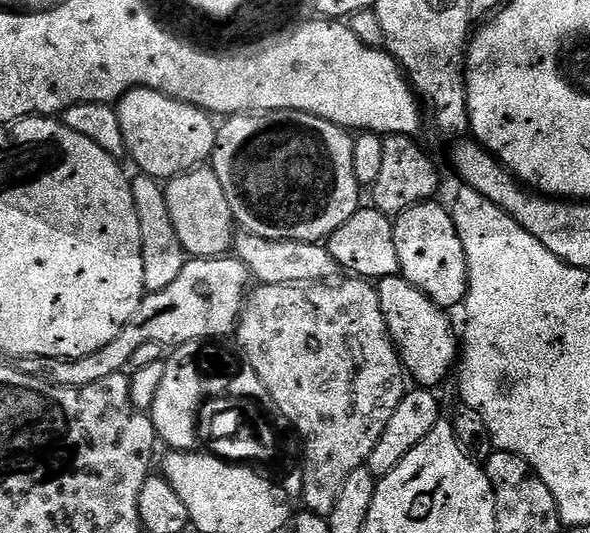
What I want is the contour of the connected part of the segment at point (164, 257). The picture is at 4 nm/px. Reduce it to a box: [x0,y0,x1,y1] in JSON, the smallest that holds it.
[130,175,189,293]

